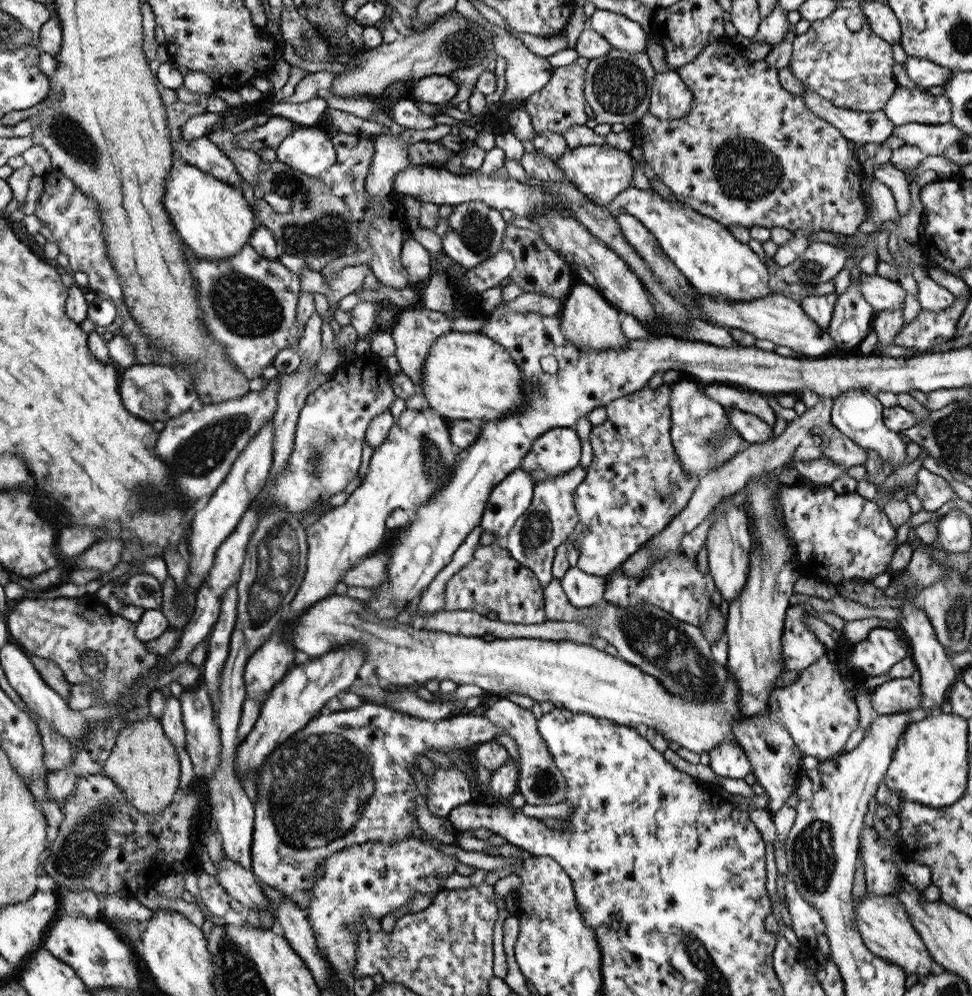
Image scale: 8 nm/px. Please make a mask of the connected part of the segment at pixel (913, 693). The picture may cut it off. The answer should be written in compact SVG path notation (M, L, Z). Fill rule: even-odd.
M915 677L892 679L876 686L871 693L872 707L880 715L910 713L922 708L922 687Z

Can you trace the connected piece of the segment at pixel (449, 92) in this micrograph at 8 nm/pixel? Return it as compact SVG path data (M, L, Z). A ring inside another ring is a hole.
M438 75L416 80L412 90L420 102L428 102L428 104L444 104L457 95L457 87L452 80Z

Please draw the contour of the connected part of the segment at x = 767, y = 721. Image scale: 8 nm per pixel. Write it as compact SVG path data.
M769 713L736 722L732 726L732 731L751 762L753 775L769 798L767 809L774 815L782 806L786 805L788 796L797 790L798 778L803 769L803 756L790 733L779 722L773 720Z

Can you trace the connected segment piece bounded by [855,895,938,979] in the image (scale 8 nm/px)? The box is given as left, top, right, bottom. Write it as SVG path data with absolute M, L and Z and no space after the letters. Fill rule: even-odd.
M893 895L862 897L856 905L855 922L867 949L875 956L905 969L907 976L916 974L921 979L938 969L926 945L911 924L907 910Z

